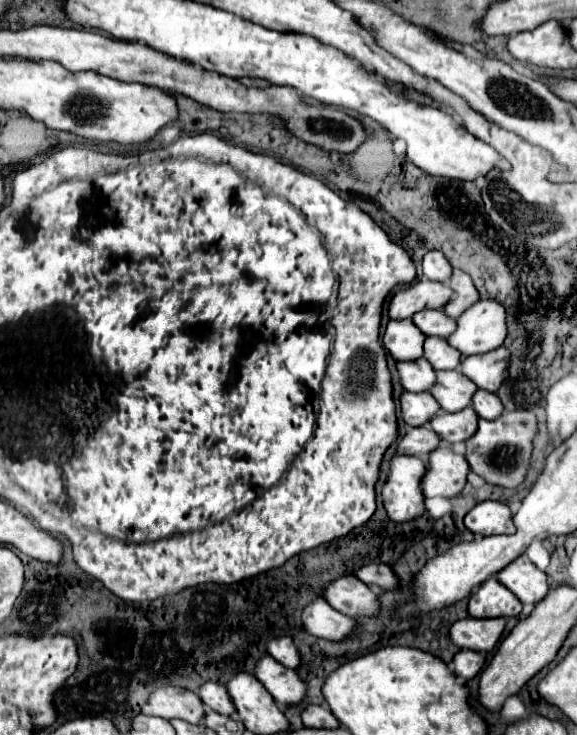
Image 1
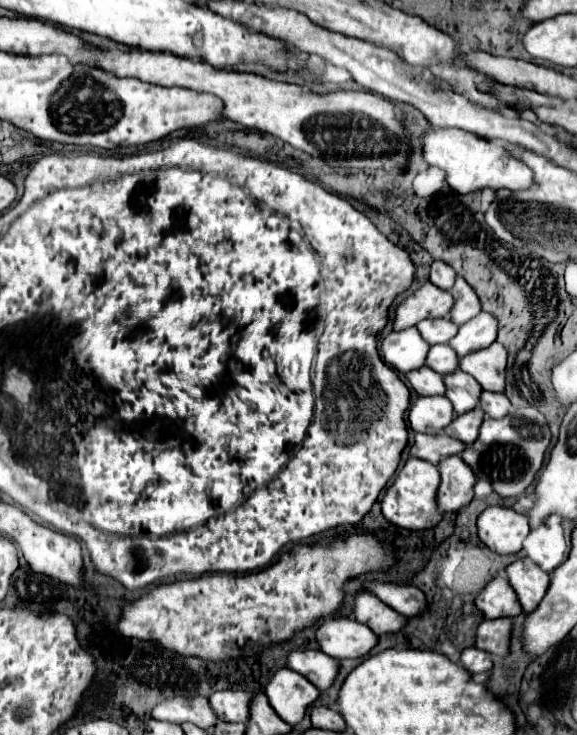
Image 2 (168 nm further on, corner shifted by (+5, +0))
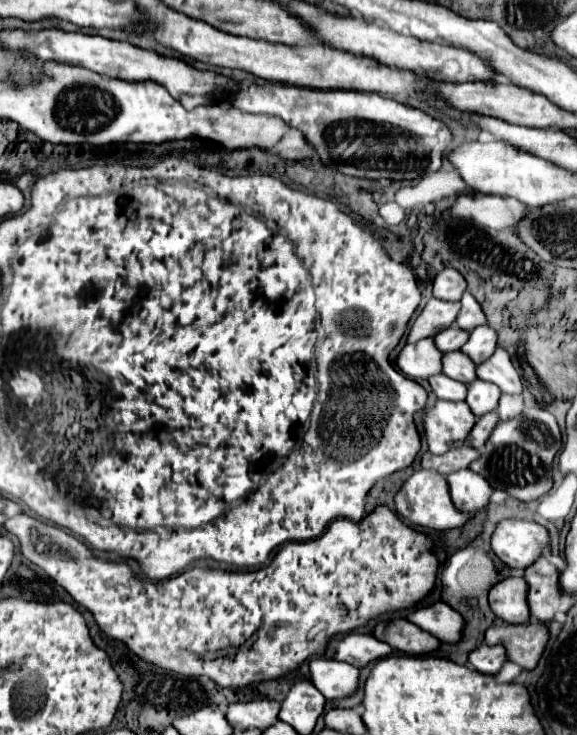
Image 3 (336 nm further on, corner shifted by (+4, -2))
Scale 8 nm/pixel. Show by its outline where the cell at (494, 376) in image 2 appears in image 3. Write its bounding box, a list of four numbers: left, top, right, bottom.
[477,348,523,394]

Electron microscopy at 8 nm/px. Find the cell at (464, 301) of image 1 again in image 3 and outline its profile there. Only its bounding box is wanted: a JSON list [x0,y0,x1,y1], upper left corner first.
[457,292,487,332]

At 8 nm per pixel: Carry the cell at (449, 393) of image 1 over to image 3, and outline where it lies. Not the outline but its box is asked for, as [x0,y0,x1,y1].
[467,380,501,416]

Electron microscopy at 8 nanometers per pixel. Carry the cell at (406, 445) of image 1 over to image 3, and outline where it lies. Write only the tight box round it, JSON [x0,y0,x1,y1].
[421,446,479,474]

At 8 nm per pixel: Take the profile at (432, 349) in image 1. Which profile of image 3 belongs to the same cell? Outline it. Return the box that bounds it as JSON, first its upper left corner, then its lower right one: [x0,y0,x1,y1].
[443,352,477,384]

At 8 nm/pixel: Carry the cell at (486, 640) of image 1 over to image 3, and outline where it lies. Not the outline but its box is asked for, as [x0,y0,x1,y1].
[485,620,549,670]

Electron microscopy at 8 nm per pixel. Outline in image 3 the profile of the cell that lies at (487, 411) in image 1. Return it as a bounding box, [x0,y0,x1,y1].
[497,394,523,420]

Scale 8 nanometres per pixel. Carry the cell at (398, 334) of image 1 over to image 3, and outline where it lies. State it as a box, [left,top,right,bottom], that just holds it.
[397,338,443,380]

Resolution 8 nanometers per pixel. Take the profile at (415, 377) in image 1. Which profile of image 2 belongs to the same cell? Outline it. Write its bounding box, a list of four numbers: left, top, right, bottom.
[406,366,446,396]

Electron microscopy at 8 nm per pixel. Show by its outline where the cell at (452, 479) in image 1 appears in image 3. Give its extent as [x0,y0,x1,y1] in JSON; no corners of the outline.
[447,468,493,512]

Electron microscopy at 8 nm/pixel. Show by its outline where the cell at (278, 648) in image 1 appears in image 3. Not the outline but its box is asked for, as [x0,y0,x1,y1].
[311,658,359,700]

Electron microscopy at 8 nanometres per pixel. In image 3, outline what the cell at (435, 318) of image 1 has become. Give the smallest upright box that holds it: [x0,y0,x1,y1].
[435,324,469,354]

